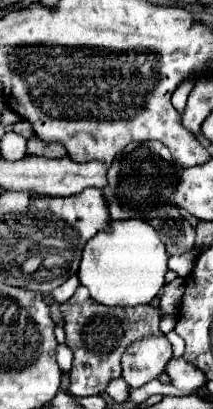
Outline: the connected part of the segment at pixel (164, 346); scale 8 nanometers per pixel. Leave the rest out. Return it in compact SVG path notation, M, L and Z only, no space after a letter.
M164 334L136 340L122 356L122 378L130 388L140 388L158 378L170 358L172 346Z

